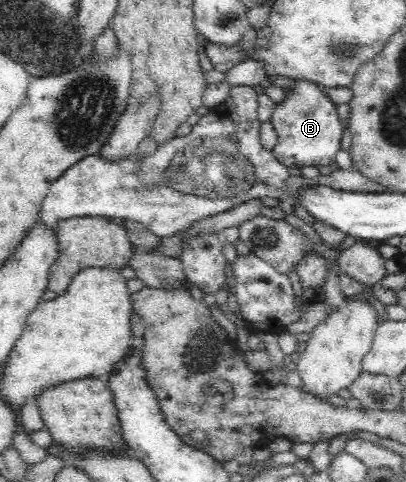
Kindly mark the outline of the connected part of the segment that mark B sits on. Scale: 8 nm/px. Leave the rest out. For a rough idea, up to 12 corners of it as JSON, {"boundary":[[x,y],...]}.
{"boundary":[[315,83],[282,87],[269,122],[276,159],[335,161],[344,125]]}

